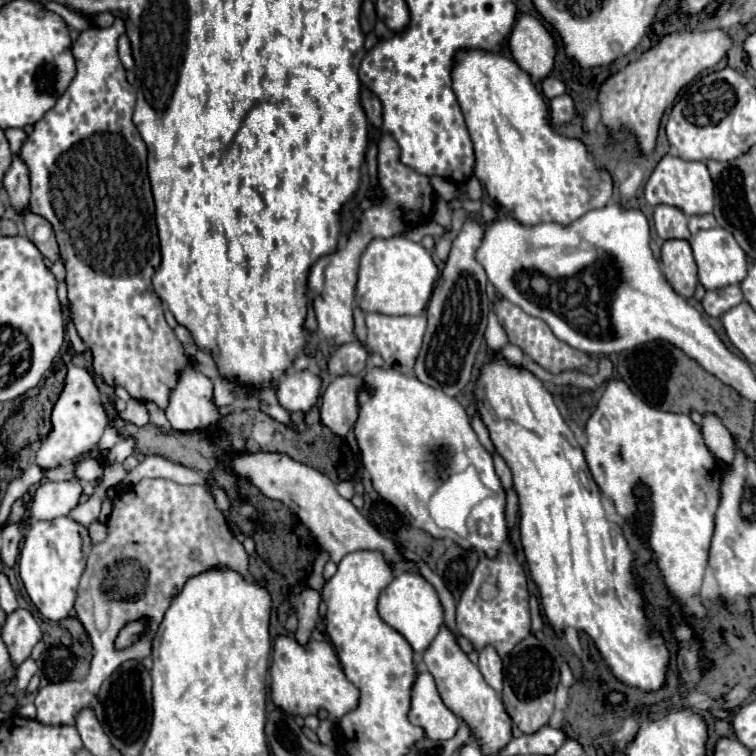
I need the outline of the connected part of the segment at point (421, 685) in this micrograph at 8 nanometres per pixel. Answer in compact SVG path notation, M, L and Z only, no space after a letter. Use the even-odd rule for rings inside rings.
M425 670L419 672L413 686L409 718L415 726L421 726L431 740L449 740L459 728L459 718L445 706L433 676Z

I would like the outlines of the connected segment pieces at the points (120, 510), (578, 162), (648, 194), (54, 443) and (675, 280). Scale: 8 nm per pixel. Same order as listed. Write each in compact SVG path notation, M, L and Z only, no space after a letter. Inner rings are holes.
M143 478L135 486L121 490L113 498L113 512L107 520L107 538L101 548L101 556L107 558L107 562L121 560L121 564L113 564L113 568L105 568L105 572L101 572L103 568L89 564L77 588L77 618L85 626L93 646L91 668L83 680L87 687L73 680L63 680L41 688L35 698L37 720L41 724L73 724L75 714L97 698L103 680L107 680L125 660L143 660L151 656L155 630L159 628L165 610L189 578L213 568L229 568L245 580L251 580L249 556L243 544L233 536L227 520L215 508L211 494L203 486L181 486L173 480ZM133 560L137 564L133 564ZM141 566L149 570L147 594L131 602L133 596L141 596L141 592L145 592L145 568ZM137 620L147 620L149 632L139 636L139 640L129 648L117 650L117 634L129 622Z
M483 50L459 52L453 68L453 90L475 148L475 176L485 184L487 194L500 214L515 218L523 226L537 226L543 222L569 226L585 212L603 208L611 202L613 178L605 168L595 164L589 148L581 140L555 132L549 120L549 108L529 80L529 74L521 72L515 60L503 56L507 54L489 54Z
M667 154L661 158L653 174L649 176L645 184L645 200L649 206L675 206L683 210L687 216L705 216L713 212L713 182L707 172L707 166L703 162L685 162L677 156Z
M69 364L65 388L53 408L51 420L53 420L53 430L49 432L49 436L45 440L35 442L35 458L39 466L47 468L49 480L71 480L73 478L71 460L83 450L95 446L107 426L107 414L103 410L101 394L95 386L93 376L85 368Z
M667 240L661 250L663 274L671 288L683 298L691 298L699 284L697 264L687 240Z

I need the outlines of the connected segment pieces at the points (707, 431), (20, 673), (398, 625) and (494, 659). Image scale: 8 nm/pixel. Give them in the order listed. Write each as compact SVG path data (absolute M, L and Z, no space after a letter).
M705 414L703 416L703 438L707 448L725 464L733 462L735 456L735 442L729 430L719 422L717 416Z
M31 658L25 660L19 666L19 670L17 670L17 694L25 694L27 692L27 684L33 678L35 672L37 672L37 666L35 666L35 662Z
M399 572L395 574L393 582L381 592L379 596L379 616L395 628L399 634L405 636L405 640L411 644L413 652L423 652L433 638L439 632L439 626L443 624L443 608L437 598L437 592L433 586L419 574L411 572Z
M485 646L481 652L479 652L479 670L483 674L483 678L487 680L487 684L501 692L501 680L503 680L503 674L501 674L501 656L497 654L497 650L493 646Z

